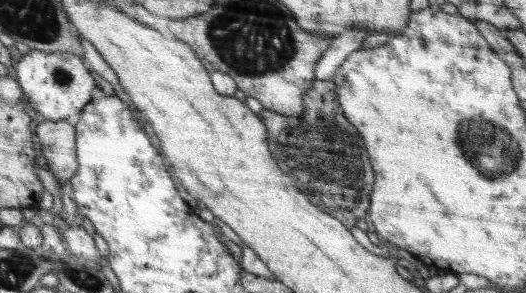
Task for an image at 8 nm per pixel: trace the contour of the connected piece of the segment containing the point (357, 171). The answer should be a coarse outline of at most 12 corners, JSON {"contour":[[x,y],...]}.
{"contour":[[334,81],[304,114],[267,109],[276,164],[349,229],[375,183],[361,132]]}

